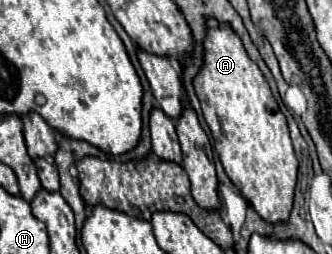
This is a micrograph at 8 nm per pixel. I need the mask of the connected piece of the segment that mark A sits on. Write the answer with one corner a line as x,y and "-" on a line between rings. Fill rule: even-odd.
206,17
204,61
192,85
214,137
214,149
232,183
262,219
270,223
288,221
296,189
298,159
292,149
286,117
262,71
248,57
240,37
230,25
222,25
214,17

